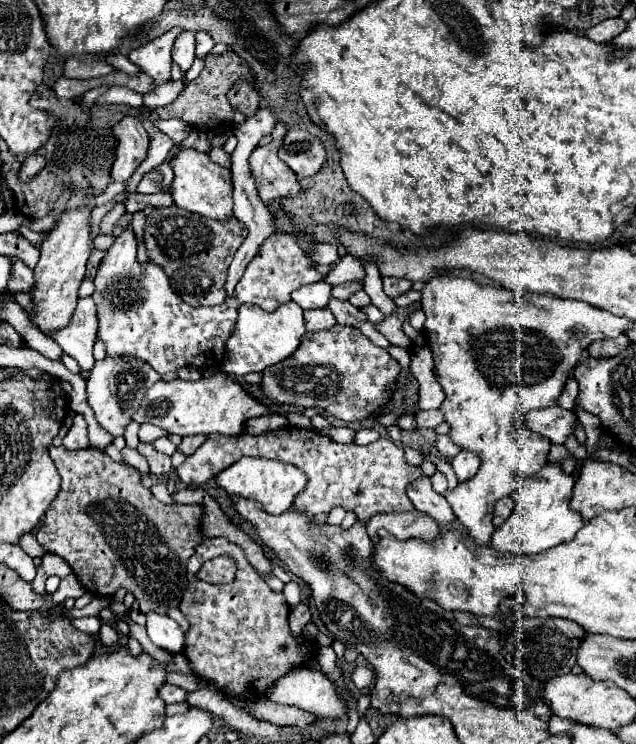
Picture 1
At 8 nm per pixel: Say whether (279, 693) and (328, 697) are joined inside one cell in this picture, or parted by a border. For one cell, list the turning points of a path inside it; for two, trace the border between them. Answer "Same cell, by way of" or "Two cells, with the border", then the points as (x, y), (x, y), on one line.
Same cell, by way of (303, 691)

